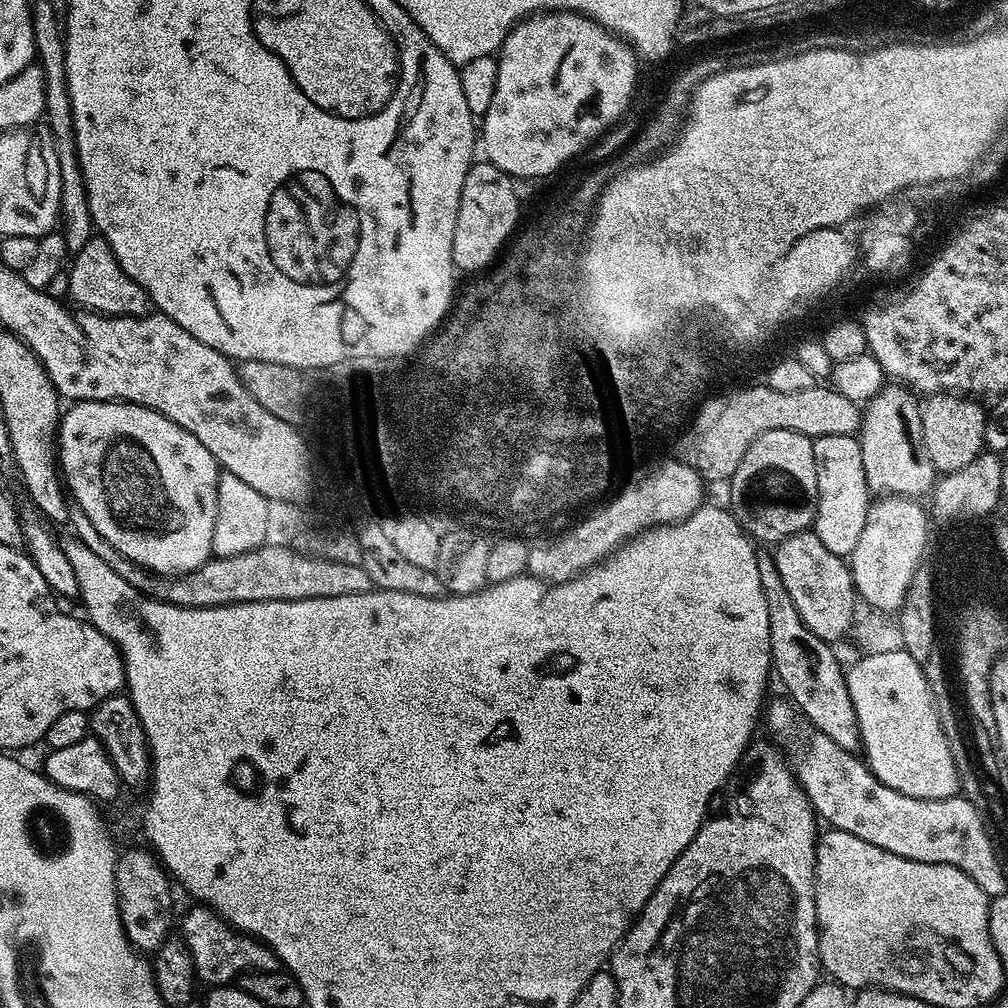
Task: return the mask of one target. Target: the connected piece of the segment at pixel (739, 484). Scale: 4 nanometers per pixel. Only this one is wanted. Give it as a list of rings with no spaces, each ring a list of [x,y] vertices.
[[[779,428],[778,430],[766,430],[758,438],[754,438],[754,442],[746,450],[746,454],[742,458],[742,462],[738,462],[738,470],[734,470],[730,487],[732,487],[732,504],[730,503],[731,511],[734,513],[737,520],[740,522],[741,528],[748,533],[753,541],[759,542],[764,546],[775,546],[780,541],[793,536],[799,532],[809,531],[816,522],[816,507],[818,506],[818,470],[814,466],[814,446],[812,445],[813,437],[795,432],[789,428]]]

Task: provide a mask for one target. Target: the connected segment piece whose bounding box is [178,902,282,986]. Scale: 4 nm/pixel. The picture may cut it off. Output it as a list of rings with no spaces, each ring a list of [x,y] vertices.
[[[196,902],[191,906],[193,908],[181,920],[179,917],[178,932],[180,928],[181,933],[179,932],[179,935],[182,937],[184,945],[190,950],[192,961],[196,967],[196,975],[203,983],[205,980],[208,986],[228,986],[245,972],[281,971],[282,965],[280,959],[256,937],[247,936],[245,932],[239,932],[238,929],[233,928],[231,924],[228,924],[217,914],[216,909],[209,908],[207,904]]]

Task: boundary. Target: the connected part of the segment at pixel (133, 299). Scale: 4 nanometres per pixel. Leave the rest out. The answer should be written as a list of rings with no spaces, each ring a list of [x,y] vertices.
[[[93,234],[90,242],[86,242],[82,250],[74,253],[67,274],[67,299],[73,300],[71,303],[77,309],[99,312],[102,316],[146,316],[153,311],[152,300],[146,290],[142,290],[142,286],[138,286],[138,282],[134,282],[126,270],[122,270],[114,250],[110,250],[110,246],[99,234]]]

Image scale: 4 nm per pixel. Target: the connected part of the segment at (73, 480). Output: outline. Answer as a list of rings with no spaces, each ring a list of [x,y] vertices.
[[[77,400],[71,405],[72,408],[63,413],[58,421],[58,468],[62,473],[63,483],[70,493],[71,499],[94,522],[94,530],[114,546],[126,558],[130,558],[136,564],[142,565],[150,572],[165,578],[184,576],[187,572],[193,572],[201,568],[205,562],[213,559],[212,539],[214,538],[214,518],[216,517],[216,487],[220,472],[214,457],[194,434],[182,430],[170,418],[162,413],[155,412],[153,408],[143,408],[140,404],[126,404],[118,400]]]

